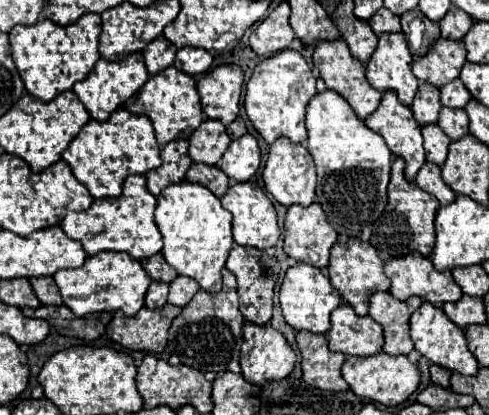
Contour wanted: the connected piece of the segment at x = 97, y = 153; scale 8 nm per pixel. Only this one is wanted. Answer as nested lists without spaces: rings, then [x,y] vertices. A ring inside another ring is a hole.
[[[126,109],[114,111],[108,121],[90,119],[62,153],[62,159],[70,165],[74,177],[84,183],[90,195],[96,199],[118,197],[128,175],[158,169],[162,163],[160,147],[156,143],[150,119],[144,115],[132,115]]]

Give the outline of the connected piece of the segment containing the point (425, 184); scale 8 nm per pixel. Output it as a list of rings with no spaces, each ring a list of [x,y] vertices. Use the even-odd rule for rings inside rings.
[[[424,163],[424,167],[418,171],[416,175],[416,185],[424,191],[428,191],[430,195],[434,195],[440,205],[448,205],[454,201],[456,193],[452,189],[448,189],[448,185],[442,181],[442,175],[440,175],[440,167],[434,165],[434,163]]]

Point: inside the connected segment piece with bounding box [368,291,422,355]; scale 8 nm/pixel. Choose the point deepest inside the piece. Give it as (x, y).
(393, 316)

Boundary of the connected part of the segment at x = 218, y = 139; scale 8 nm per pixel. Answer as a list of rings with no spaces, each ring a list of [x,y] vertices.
[[[206,119],[202,125],[190,135],[188,155],[194,163],[216,165],[224,151],[230,145],[230,137],[226,135],[226,127],[216,119]]]

